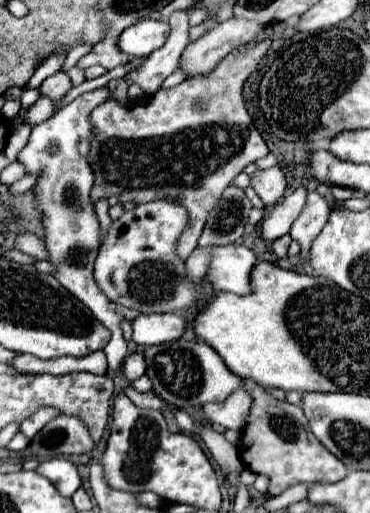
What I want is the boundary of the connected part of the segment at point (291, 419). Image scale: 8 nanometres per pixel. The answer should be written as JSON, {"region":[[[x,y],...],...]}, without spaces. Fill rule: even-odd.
{"region":[[[245,379],[245,389],[253,397],[253,407],[239,441],[239,457],[255,475],[269,477],[269,495],[281,495],[297,483],[337,483],[347,475],[347,467],[331,455],[321,441],[309,431],[309,423],[299,405],[277,401],[267,389]]]}

